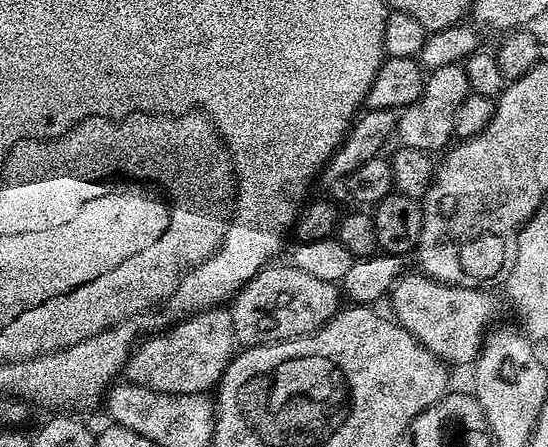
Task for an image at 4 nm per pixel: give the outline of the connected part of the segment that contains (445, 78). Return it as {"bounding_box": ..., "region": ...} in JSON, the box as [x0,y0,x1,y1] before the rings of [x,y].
{"bounding_box":[398,64,471,155],"region":[[[461,64],[442,65],[433,70],[429,74],[422,98],[415,105],[401,110],[399,117],[402,118],[398,121],[401,144],[405,148],[419,149],[431,155],[437,154],[437,149],[445,150],[455,140],[460,107],[471,95],[470,80]]]}

